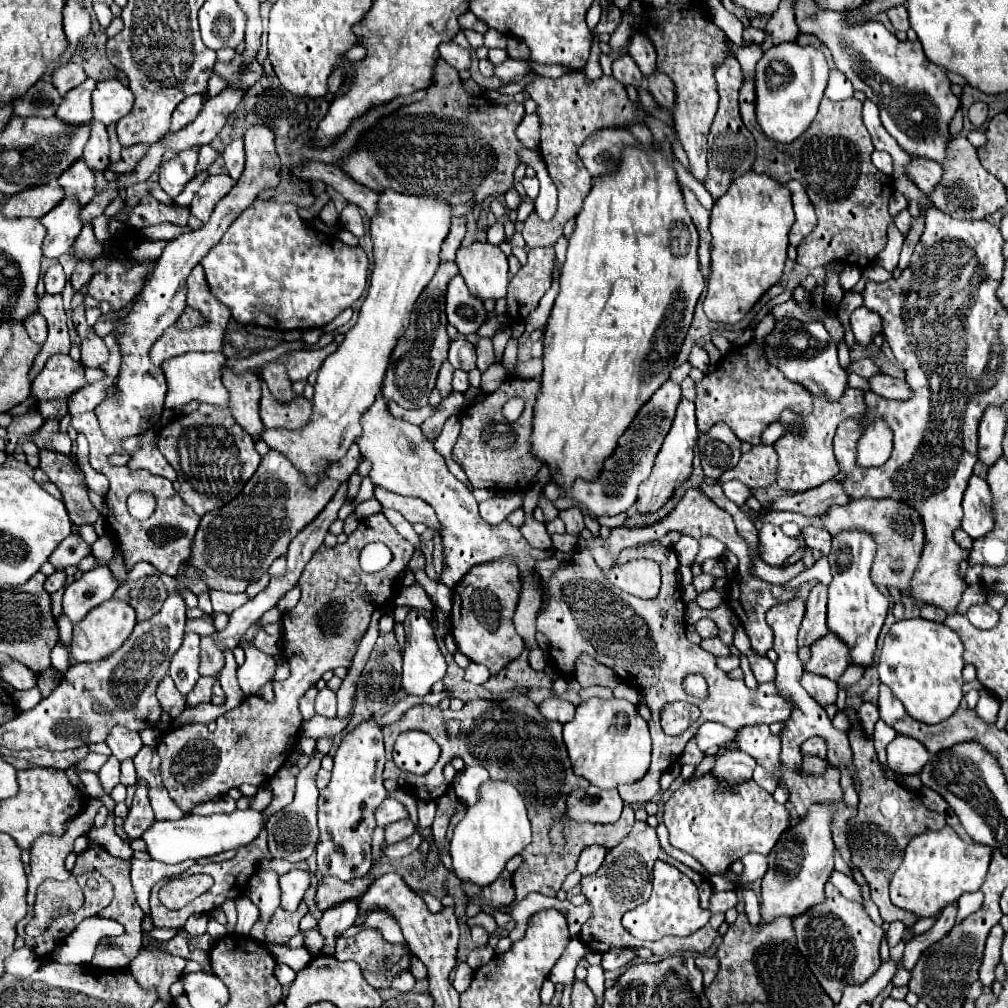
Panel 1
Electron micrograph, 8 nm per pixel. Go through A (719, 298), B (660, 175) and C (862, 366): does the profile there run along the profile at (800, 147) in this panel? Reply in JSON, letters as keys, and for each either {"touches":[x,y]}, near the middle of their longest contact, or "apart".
{"A":{"touches":[769,176]},"B":"apart","C":"apart"}

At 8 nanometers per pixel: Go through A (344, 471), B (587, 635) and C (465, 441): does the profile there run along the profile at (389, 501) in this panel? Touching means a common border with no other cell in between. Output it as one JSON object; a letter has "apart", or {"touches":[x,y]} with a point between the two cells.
{"A":"apart","B":{"touches":[415,497]},"C":"apart"}

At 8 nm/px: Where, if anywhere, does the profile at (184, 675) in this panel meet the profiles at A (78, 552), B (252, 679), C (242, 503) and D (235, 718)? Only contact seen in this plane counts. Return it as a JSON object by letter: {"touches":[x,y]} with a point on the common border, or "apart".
{"A":"apart","B":"apart","C":"apart","D":"apart"}

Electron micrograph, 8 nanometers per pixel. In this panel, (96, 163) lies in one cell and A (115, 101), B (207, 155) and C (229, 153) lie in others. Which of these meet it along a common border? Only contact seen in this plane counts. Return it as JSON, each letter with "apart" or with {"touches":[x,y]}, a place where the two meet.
{"A":{"touches":[100,121]},"B":"apart","C":"apart"}

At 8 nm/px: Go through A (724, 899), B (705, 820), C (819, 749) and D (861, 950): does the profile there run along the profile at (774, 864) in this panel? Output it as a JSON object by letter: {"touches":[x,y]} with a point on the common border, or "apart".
{"A":"apart","B":{"touches":[778,840]},"C":"apart","D":{"touches":[817,903]}}

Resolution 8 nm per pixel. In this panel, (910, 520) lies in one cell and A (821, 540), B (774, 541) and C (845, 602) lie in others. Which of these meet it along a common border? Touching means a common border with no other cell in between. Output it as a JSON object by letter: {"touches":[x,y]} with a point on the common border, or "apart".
{"A":{"touches":[819,528]},"B":{"touches":[773,524]},"C":{"touches":[874,554]}}

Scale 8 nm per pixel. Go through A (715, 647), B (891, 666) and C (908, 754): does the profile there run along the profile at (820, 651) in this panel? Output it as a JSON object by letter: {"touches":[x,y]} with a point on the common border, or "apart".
{"A":"apart","B":"apart","C":"apart"}

